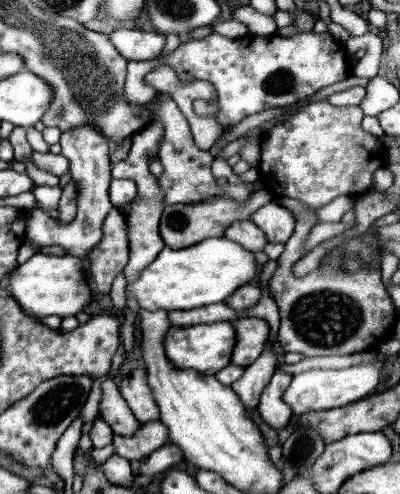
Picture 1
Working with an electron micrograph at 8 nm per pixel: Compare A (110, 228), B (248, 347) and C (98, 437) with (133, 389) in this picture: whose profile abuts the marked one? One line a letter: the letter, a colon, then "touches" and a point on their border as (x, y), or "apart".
A: apart
B: apart
C: apart

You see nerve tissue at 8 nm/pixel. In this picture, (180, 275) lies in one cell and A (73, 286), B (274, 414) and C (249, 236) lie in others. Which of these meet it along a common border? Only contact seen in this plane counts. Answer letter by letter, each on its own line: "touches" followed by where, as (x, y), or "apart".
A: apart
B: apart
C: touches (238, 243)

